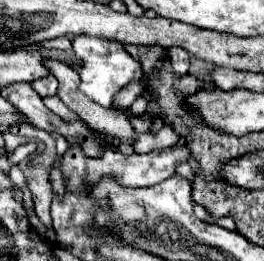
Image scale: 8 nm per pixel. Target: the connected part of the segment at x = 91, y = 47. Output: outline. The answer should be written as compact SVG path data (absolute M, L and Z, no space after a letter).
M76 36L72 40L72 48L74 54L78 58L84 60L84 66L76 66L76 72L82 78L80 90L94 102L98 102L104 108L112 106L112 98L114 94L124 88L126 84L130 84L132 80L140 80L144 78L142 66L140 62L136 62L120 42L110 42L110 40L100 40L100 38L92 38L92 36Z

